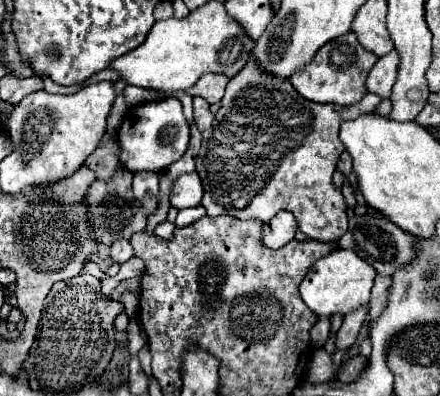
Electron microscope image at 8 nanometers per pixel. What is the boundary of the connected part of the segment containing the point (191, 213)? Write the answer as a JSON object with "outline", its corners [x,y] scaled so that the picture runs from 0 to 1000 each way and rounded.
{"outline":[[[457,518],[452,523],[434,523],[434,528],[416,528],[416,533],[407,533],[407,543],[398,553],[398,568],[402,573],[425,573],[430,563],[457,553],[461,543],[470,543],[470,538],[466,538],[466,528],[457,528]]]}

